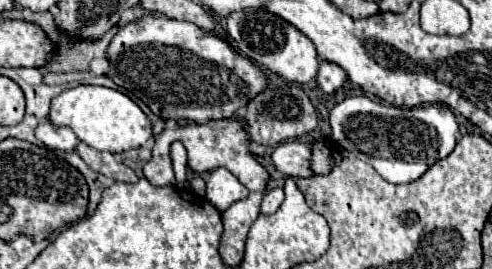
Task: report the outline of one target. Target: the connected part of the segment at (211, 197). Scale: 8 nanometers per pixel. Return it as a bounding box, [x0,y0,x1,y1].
[206,167,248,213]

